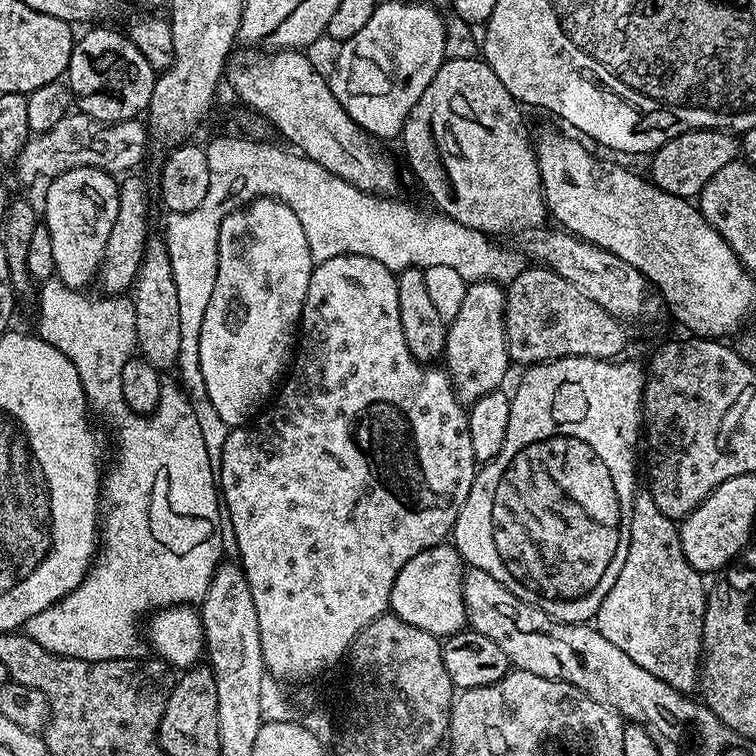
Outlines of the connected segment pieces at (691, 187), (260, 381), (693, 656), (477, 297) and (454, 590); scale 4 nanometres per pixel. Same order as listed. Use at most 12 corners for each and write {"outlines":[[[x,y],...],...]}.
{"outlines":[[[724,130],[684,132],[651,153],[650,179],[685,198],[737,159]],[[275,196],[222,222],[198,358],[229,428],[289,371],[313,267]],[[639,495],[594,626],[695,693],[708,606],[677,525]],[[469,283],[448,325],[448,356],[465,401],[508,372],[506,292]],[[436,544],[402,566],[391,615],[447,638],[466,624],[462,561]]]}

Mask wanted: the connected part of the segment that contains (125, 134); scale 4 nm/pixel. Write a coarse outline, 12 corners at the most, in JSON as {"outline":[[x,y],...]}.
{"outline":[[67,113],[31,133],[21,185],[71,169],[124,174],[142,158],[135,121]]}

